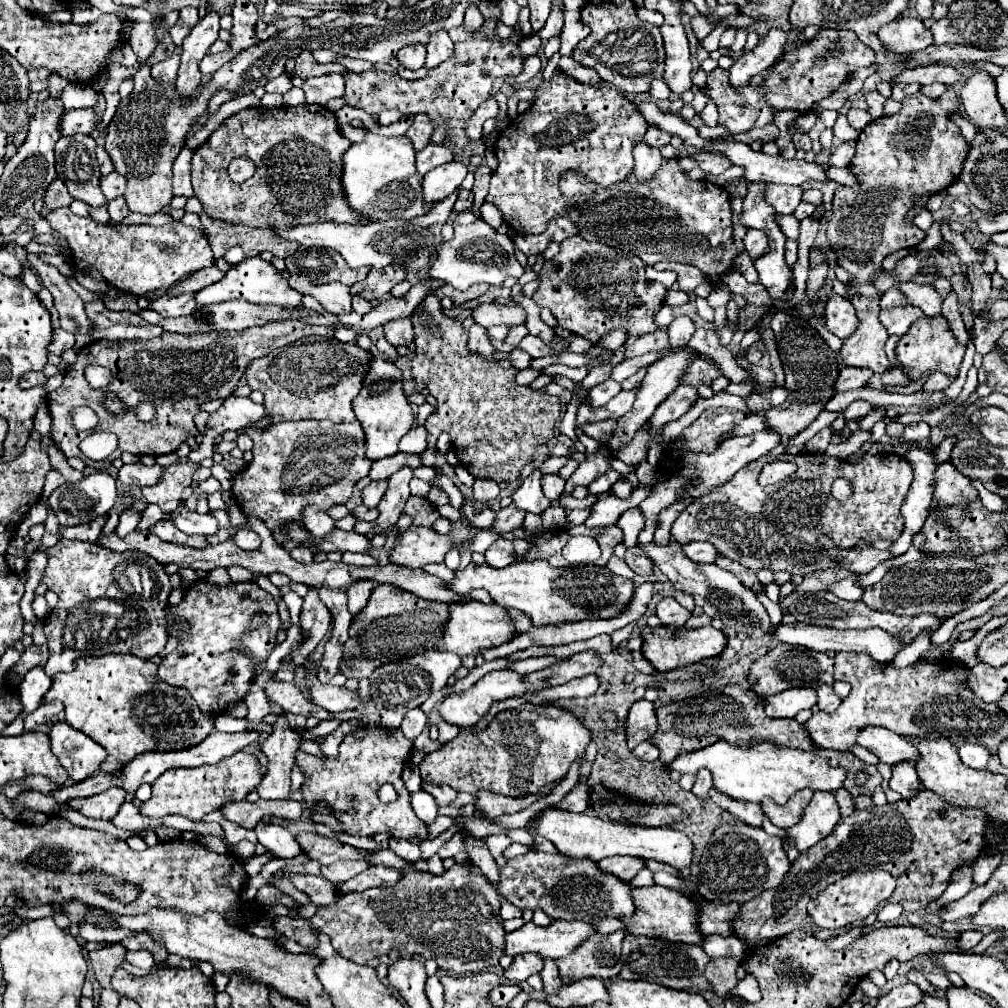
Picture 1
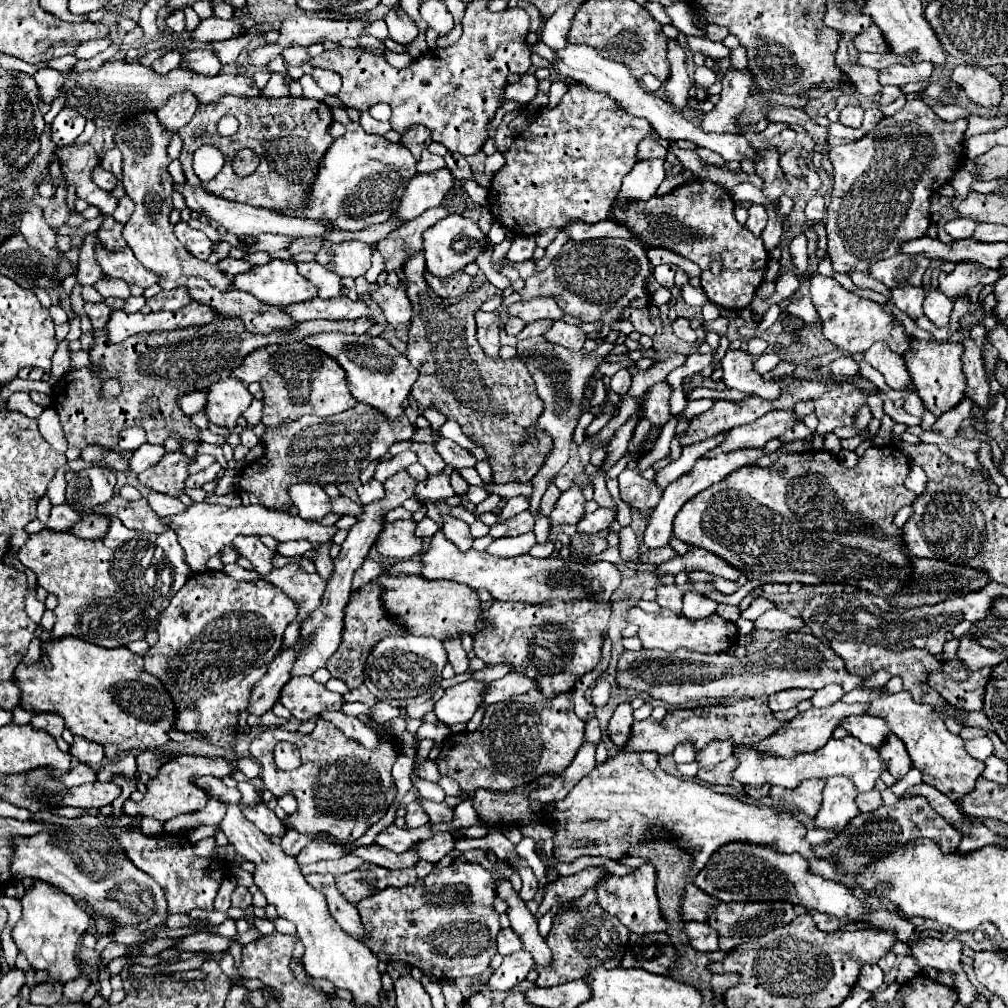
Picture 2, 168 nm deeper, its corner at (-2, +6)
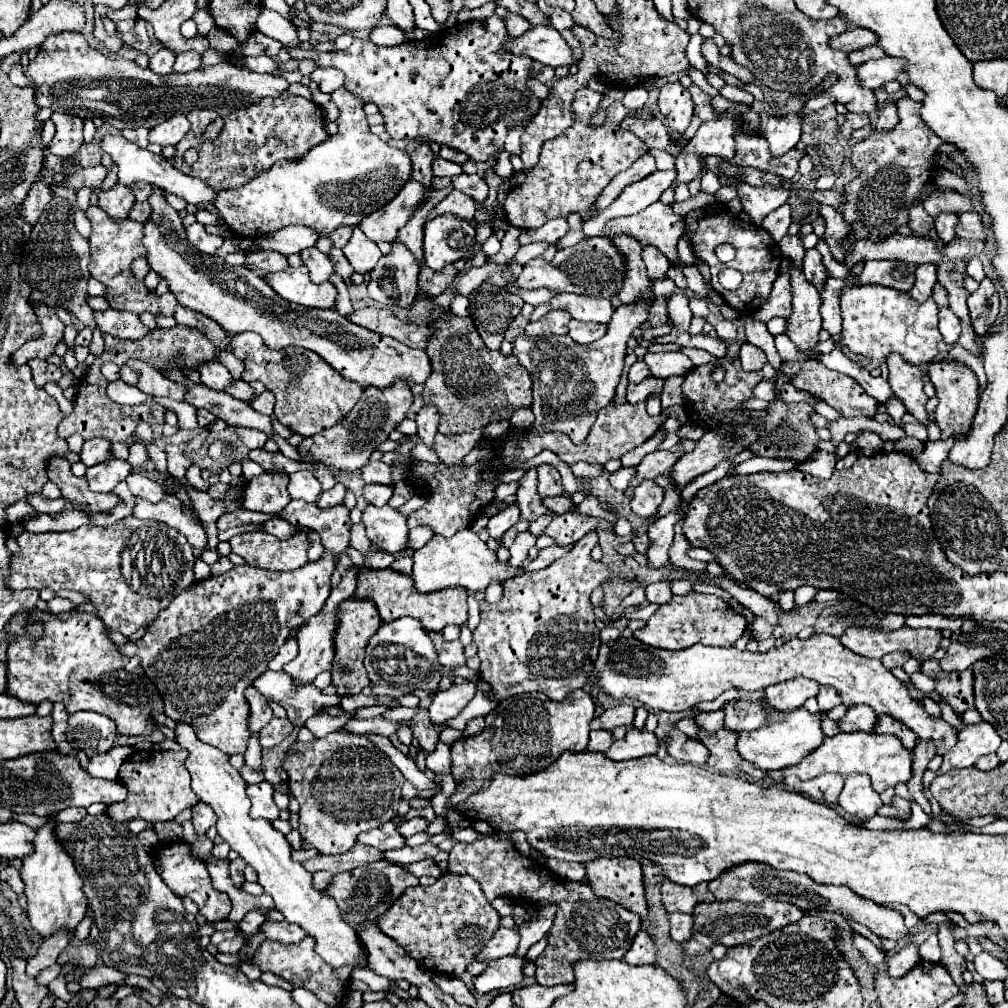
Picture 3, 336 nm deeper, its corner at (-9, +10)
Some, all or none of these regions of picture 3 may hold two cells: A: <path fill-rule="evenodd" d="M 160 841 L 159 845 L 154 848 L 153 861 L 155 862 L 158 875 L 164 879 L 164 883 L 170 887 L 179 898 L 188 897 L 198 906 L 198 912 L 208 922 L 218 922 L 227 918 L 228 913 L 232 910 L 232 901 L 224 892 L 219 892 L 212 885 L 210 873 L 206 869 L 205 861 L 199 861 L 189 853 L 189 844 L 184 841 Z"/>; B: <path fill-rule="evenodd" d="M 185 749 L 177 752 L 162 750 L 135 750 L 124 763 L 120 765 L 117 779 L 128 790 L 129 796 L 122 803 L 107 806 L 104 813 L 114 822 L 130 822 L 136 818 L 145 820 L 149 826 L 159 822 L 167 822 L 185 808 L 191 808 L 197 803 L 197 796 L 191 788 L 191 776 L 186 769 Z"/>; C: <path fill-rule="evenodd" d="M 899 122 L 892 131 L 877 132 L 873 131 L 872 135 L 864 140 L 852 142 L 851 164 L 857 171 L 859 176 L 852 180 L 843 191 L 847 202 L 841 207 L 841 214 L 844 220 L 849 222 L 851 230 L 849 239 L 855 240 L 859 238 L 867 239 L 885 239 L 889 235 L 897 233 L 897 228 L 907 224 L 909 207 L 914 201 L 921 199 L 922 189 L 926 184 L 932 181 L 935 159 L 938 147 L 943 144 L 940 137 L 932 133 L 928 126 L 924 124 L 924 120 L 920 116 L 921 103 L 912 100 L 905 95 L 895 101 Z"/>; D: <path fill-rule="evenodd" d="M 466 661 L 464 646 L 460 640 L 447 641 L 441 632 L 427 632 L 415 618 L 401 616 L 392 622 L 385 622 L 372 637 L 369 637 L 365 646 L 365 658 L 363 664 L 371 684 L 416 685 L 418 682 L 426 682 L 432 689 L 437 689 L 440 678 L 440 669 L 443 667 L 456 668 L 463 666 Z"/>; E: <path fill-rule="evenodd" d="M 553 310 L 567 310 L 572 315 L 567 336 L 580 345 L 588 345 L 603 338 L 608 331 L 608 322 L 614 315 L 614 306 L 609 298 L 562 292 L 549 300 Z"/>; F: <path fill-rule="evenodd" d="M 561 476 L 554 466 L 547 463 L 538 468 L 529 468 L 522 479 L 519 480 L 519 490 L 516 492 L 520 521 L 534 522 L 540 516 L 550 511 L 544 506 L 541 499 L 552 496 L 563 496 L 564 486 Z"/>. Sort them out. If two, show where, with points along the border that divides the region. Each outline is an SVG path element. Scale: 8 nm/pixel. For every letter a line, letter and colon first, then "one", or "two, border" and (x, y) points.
A: one
B: one
C: one
D: two, border (427, 632), (435, 649), (436, 661), (442, 667)
E: two, border (573, 319), (590, 321), (606, 325)
F: two, border (536, 468), (536, 493), (541, 498)

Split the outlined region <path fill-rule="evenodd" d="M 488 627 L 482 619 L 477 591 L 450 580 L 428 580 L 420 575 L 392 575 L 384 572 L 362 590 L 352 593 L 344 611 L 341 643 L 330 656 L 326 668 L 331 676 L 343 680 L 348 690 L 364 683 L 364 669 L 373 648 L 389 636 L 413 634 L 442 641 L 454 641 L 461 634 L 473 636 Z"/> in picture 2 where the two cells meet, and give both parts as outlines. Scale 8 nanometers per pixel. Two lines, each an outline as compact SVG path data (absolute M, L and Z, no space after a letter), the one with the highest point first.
M384 572L374 582L384 589L383 607L389 615L397 617L414 636L429 636L442 641L454 641L461 634L473 636L488 627L482 619L481 600L477 591L450 580L428 580L420 575L392 575Z
M374 581L369 582L362 590L352 593L344 611L341 643L326 663L326 668L331 672L331 676L343 680L350 691L364 683L365 665L373 648L378 645L380 640L389 636L408 634L405 625L401 625L397 621L397 617L389 615L383 607L383 593L384 589L381 584Z

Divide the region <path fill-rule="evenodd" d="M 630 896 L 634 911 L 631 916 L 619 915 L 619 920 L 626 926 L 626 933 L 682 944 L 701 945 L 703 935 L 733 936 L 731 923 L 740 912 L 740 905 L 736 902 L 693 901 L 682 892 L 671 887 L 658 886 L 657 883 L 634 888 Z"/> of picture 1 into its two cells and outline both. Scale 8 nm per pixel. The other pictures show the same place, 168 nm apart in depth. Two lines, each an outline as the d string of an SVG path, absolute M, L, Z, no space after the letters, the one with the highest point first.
M657 883L653 886L634 888L630 896L634 911L631 916L619 915L619 920L626 926L626 933L682 944L702 944L703 935L698 930L698 901L689 900L682 892L673 890L671 887L658 886Z
M718 901L698 902L698 930L702 935L733 936L731 923L740 912L736 902Z

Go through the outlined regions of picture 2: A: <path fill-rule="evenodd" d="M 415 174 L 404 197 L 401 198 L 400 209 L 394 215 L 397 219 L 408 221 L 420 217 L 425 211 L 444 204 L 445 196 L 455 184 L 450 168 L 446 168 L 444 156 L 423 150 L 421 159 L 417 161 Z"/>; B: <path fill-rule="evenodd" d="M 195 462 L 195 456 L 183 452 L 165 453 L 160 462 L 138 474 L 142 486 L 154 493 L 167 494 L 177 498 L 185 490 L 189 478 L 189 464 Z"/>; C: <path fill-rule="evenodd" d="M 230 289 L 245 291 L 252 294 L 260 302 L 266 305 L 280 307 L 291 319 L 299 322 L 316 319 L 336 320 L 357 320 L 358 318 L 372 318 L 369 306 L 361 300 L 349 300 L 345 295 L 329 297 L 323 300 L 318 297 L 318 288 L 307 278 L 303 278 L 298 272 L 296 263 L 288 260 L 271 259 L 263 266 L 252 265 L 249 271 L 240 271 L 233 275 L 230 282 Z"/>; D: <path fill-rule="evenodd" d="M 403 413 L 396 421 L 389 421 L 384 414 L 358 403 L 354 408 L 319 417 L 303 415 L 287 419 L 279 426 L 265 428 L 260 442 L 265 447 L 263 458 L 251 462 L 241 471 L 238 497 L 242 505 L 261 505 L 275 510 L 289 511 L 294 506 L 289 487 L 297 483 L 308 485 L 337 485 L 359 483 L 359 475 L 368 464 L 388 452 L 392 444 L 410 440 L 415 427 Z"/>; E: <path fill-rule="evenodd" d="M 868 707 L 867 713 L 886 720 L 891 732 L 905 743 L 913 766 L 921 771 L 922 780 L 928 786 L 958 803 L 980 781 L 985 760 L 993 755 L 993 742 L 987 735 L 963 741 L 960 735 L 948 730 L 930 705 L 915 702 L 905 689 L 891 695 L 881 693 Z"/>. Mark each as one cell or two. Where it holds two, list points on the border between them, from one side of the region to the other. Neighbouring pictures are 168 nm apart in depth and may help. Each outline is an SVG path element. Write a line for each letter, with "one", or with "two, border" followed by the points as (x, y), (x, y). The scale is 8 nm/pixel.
A: two, border (445, 168), (440, 167), (433, 171), (418, 173)
B: one
C: two, border (317, 297), (296, 301), (280, 307)
D: one
E: two, border (964, 741), (964, 749), (971, 756), (984, 763)

